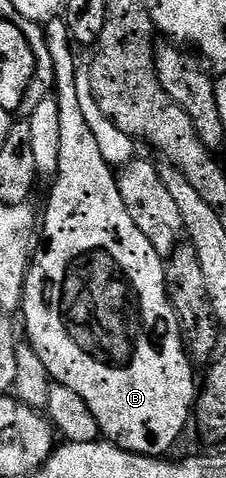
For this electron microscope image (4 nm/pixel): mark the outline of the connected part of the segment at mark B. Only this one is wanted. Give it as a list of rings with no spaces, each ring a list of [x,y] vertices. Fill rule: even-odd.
[[[57,16],[47,23],[46,37],[48,39],[47,61],[52,62],[52,74],[56,77],[56,91],[54,97],[58,104],[59,120],[62,124],[62,137],[58,148],[58,172],[51,183],[52,191],[48,194],[48,207],[42,210],[42,238],[44,234],[44,247],[35,251],[28,267],[28,277],[24,279],[24,296],[22,299],[22,315],[24,314],[24,330],[28,333],[27,345],[38,352],[38,360],[46,364],[46,372],[49,379],[57,386],[70,388],[70,392],[78,392],[82,400],[94,412],[94,420],[98,420],[100,433],[107,441],[123,450],[129,450],[132,454],[144,454],[147,458],[167,455],[167,450],[180,438],[184,425],[189,425],[194,414],[194,407],[198,397],[198,374],[194,369],[194,363],[184,348],[184,333],[180,330],[180,321],[174,312],[174,308],[168,299],[166,288],[166,276],[164,268],[165,259],[158,252],[154,252],[154,244],[142,236],[138,224],[126,212],[126,204],[120,195],[120,189],[116,183],[117,175],[113,167],[102,156],[102,148],[98,148],[98,140],[94,132],[90,132],[90,124],[86,124],[86,116],[82,116],[82,100],[80,99],[80,84],[78,81],[78,65],[76,66],[76,54],[72,34],[68,31],[68,23],[63,17]]]

